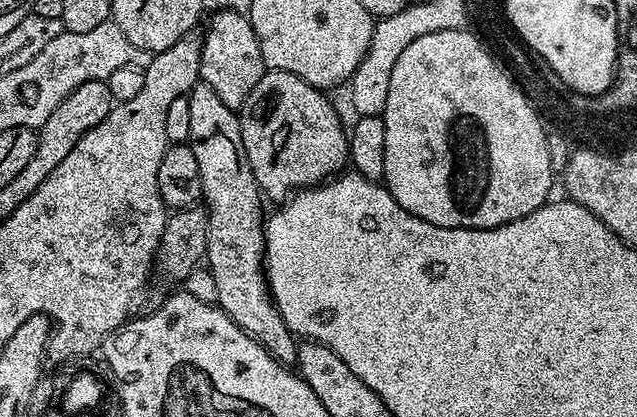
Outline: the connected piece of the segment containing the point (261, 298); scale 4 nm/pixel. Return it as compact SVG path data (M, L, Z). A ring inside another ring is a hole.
M198 81L187 97L191 104L191 132L187 145L195 152L195 161L199 164L201 196L203 205L209 212L205 258L215 280L215 289L219 291L216 305L220 306L225 314L231 316L256 342L263 344L263 348L267 348L267 352L271 352L275 360L286 364L296 363L298 339L287 328L279 308L273 302L273 295L269 292L265 271L267 214L266 211L261 211L263 195L251 172L251 164L247 160L247 148L243 148L243 132L238 111L227 108L227 104L223 104L223 100L215 96L215 88L211 88L203 81Z

